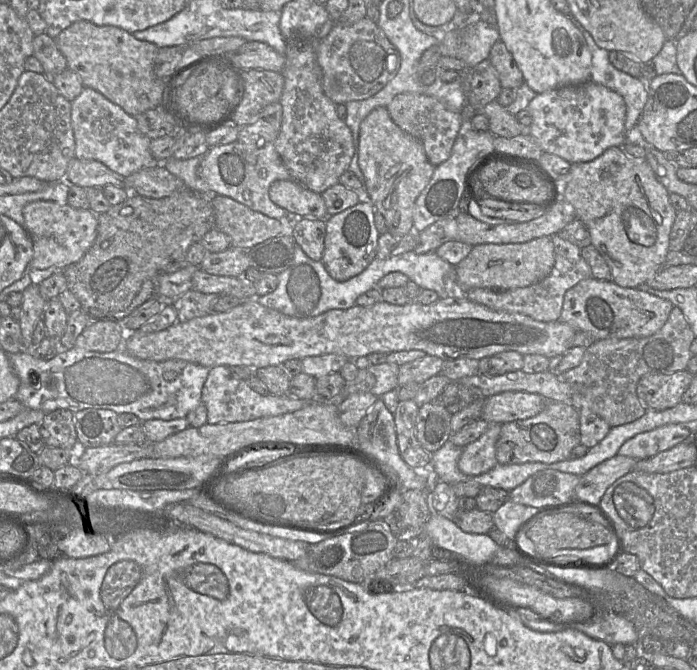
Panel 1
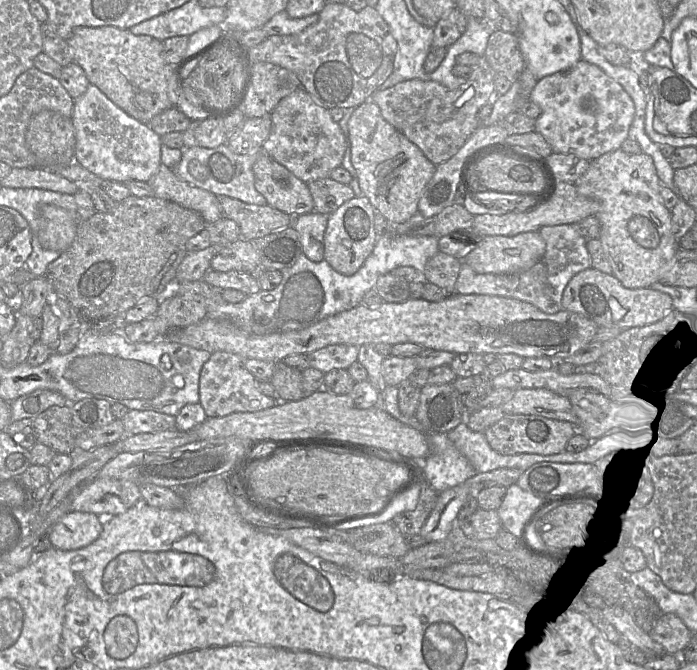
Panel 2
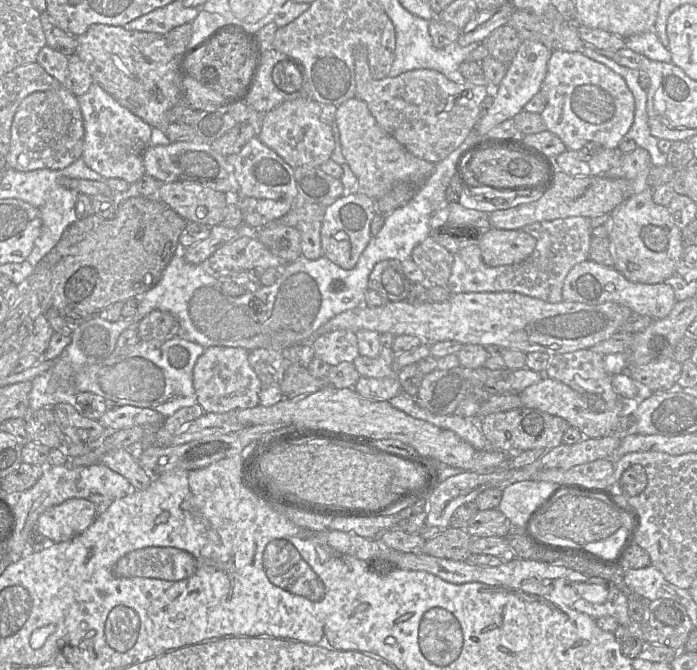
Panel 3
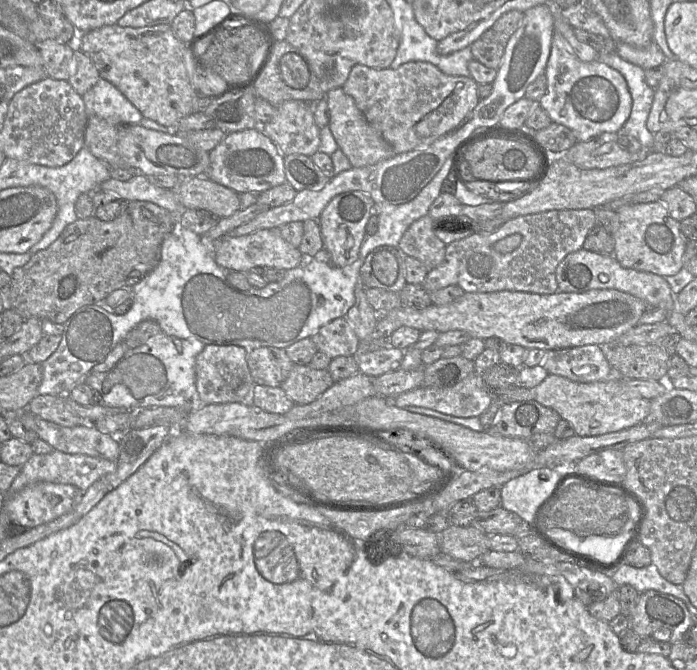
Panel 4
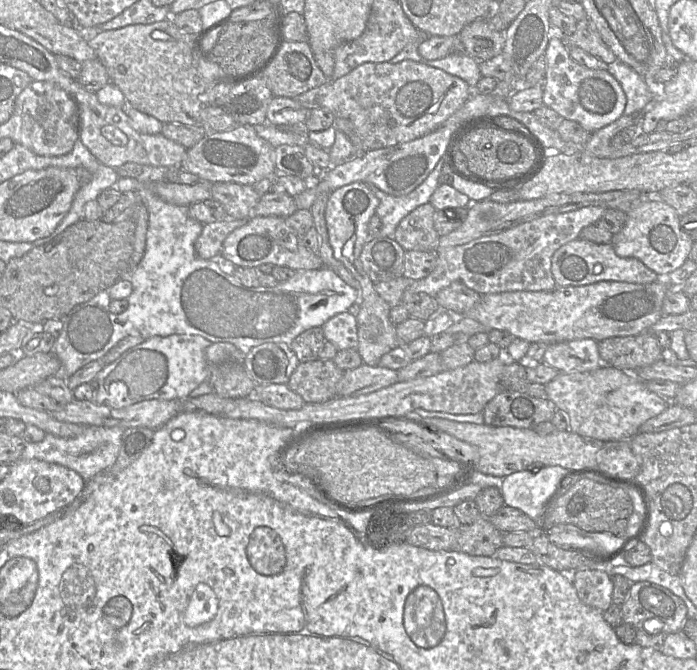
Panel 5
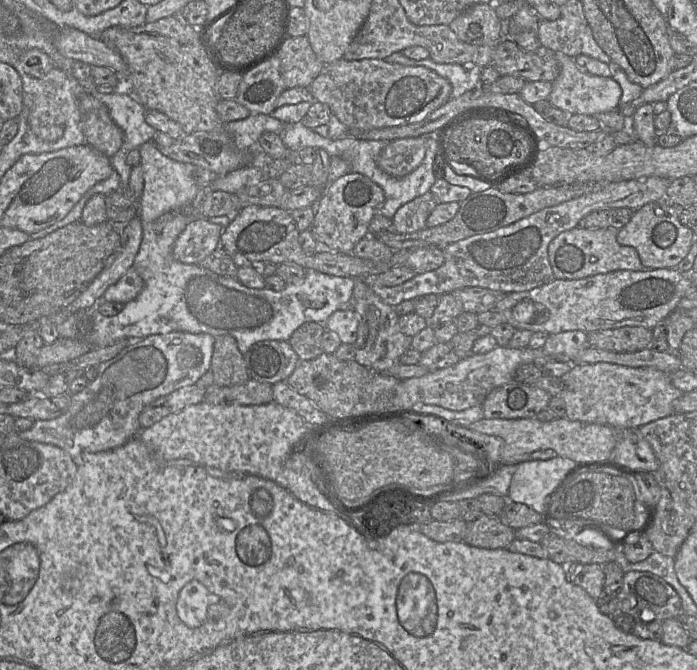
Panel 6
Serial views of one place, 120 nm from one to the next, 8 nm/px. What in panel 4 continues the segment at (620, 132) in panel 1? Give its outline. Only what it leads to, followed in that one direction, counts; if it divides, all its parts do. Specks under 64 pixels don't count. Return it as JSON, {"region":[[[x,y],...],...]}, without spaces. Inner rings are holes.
{"region":[[[555,27],[545,75],[547,91],[539,105],[552,122],[568,127],[578,142],[588,141],[605,132],[617,133],[630,116],[632,97],[623,75],[598,60],[579,60]]]}

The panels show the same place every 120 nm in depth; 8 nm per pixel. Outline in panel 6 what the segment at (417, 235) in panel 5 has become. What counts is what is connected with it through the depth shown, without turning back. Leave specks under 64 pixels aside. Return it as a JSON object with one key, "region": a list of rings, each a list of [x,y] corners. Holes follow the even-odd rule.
{"region":[[[431,191],[405,203],[392,219],[396,232],[406,234],[426,228],[427,218],[436,206],[437,200]]]}

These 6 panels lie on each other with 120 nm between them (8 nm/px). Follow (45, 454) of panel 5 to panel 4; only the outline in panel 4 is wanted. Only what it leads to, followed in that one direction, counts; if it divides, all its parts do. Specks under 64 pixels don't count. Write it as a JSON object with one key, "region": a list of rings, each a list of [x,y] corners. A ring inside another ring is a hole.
{"region":[[[54,449],[48,454],[33,454],[22,466],[8,491],[8,496],[19,492],[29,484],[46,481],[71,484],[86,491],[97,479],[116,470],[117,462],[88,456],[85,454],[68,454]]]}

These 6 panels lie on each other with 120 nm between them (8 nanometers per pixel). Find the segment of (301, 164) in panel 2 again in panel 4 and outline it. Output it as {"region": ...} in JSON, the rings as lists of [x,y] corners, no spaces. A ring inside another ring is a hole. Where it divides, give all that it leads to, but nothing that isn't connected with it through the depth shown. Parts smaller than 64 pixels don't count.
{"region":[[[287,101],[280,104],[275,116],[260,128],[283,156],[303,154],[311,157],[319,150],[320,128],[308,102]]]}

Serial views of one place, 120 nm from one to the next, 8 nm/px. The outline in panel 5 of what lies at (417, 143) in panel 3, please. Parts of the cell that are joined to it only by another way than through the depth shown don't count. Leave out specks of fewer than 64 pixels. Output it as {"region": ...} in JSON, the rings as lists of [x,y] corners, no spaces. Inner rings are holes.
{"region":[[[412,60],[396,64],[363,63],[348,74],[295,97],[308,110],[323,108],[349,120],[364,151],[395,146],[420,138],[440,127],[460,109],[473,91],[459,77]]]}

